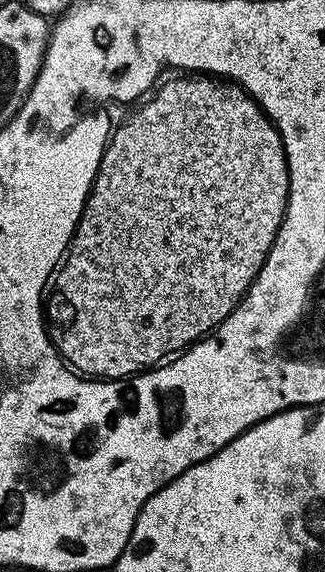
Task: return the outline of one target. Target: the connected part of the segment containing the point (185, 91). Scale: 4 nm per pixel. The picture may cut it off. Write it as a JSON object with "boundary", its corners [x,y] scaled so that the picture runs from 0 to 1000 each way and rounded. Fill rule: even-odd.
{"boundary":[[[622,129],[554,136],[560,138],[523,140],[514,147],[489,145],[486,163],[480,154],[471,166],[446,177],[452,182],[428,196],[406,198],[354,227],[326,267],[311,267],[302,301],[289,308],[289,323],[277,329],[252,378],[240,383],[240,399],[215,420],[197,460],[175,470],[191,490],[160,490],[160,502],[175,507],[178,517],[148,517],[135,531],[135,558],[148,568],[154,600],[231,650],[268,661],[369,664],[422,657],[431,650],[486,640],[486,622],[498,622],[498,615],[523,615],[523,608],[548,608],[548,601],[582,608],[649,586],[689,563],[689,556],[714,549],[714,542],[778,497],[794,474],[812,465],[831,432],[843,428],[868,383],[880,378],[880,355],[892,351],[892,292],[880,287],[868,234],[843,212],[806,194],[806,187],[766,161],[717,143]]]}

